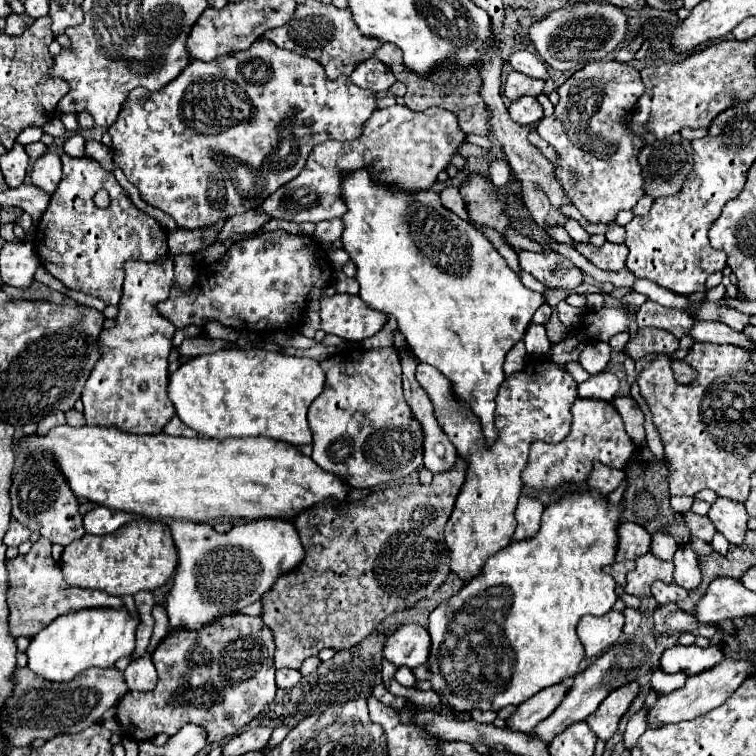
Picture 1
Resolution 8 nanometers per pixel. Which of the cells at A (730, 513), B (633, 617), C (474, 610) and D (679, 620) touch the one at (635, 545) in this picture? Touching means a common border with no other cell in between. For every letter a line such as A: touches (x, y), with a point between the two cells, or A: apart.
A: apart
B: apart
C: touches (617, 540)
D: apart

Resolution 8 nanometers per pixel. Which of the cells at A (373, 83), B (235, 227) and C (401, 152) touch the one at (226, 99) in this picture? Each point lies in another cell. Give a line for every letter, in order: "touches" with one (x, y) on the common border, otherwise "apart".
A: touches (360, 86)
B: touches (242, 213)
C: touches (312, 150)

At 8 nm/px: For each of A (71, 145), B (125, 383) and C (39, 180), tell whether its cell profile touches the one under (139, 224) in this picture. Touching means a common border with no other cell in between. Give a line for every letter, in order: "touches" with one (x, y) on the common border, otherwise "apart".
A: touches (71, 155)
B: touches (124, 270)
C: touches (61, 174)

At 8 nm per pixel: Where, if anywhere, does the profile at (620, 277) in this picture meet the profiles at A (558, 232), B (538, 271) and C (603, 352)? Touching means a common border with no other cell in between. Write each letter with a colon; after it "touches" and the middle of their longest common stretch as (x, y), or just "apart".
A: touches (560, 241)
B: touches (568, 259)
C: apart

